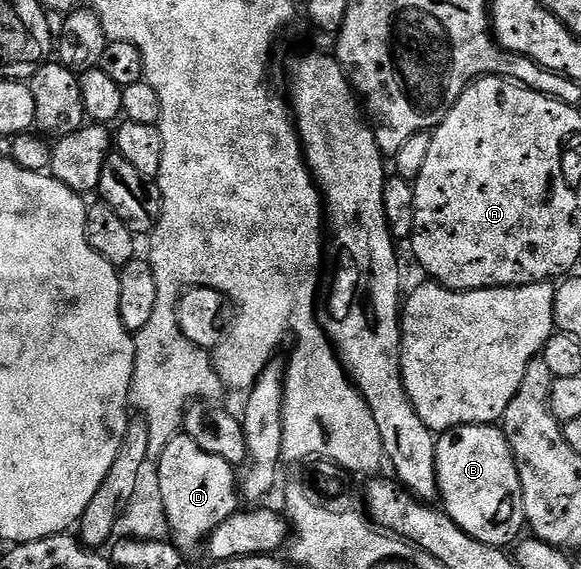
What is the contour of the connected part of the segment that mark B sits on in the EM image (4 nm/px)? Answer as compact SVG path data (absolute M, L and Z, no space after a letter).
M497 424L461 425L441 434L437 443L436 475L441 508L472 539L499 547L513 546L523 536L522 529L524 533L527 528L526 512L516 459L501 428Z

